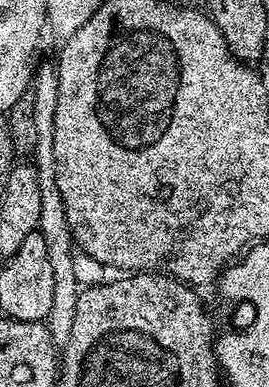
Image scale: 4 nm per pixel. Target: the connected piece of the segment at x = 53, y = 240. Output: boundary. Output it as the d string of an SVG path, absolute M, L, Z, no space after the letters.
M35 131L36 149L33 161L37 168L37 180L40 191L40 221L38 231L47 244L48 257L51 260L51 269L54 270L55 286L54 300L51 303L51 313L45 320L46 327L51 333L53 344L63 349L70 340L72 326L75 319L75 305L78 304L78 293L81 290L77 284L77 271L73 263L75 244L70 233L69 222L66 219L66 209L62 203L62 195L57 187L57 169L54 166L54 133L49 131L49 147L41 143L41 131Z

